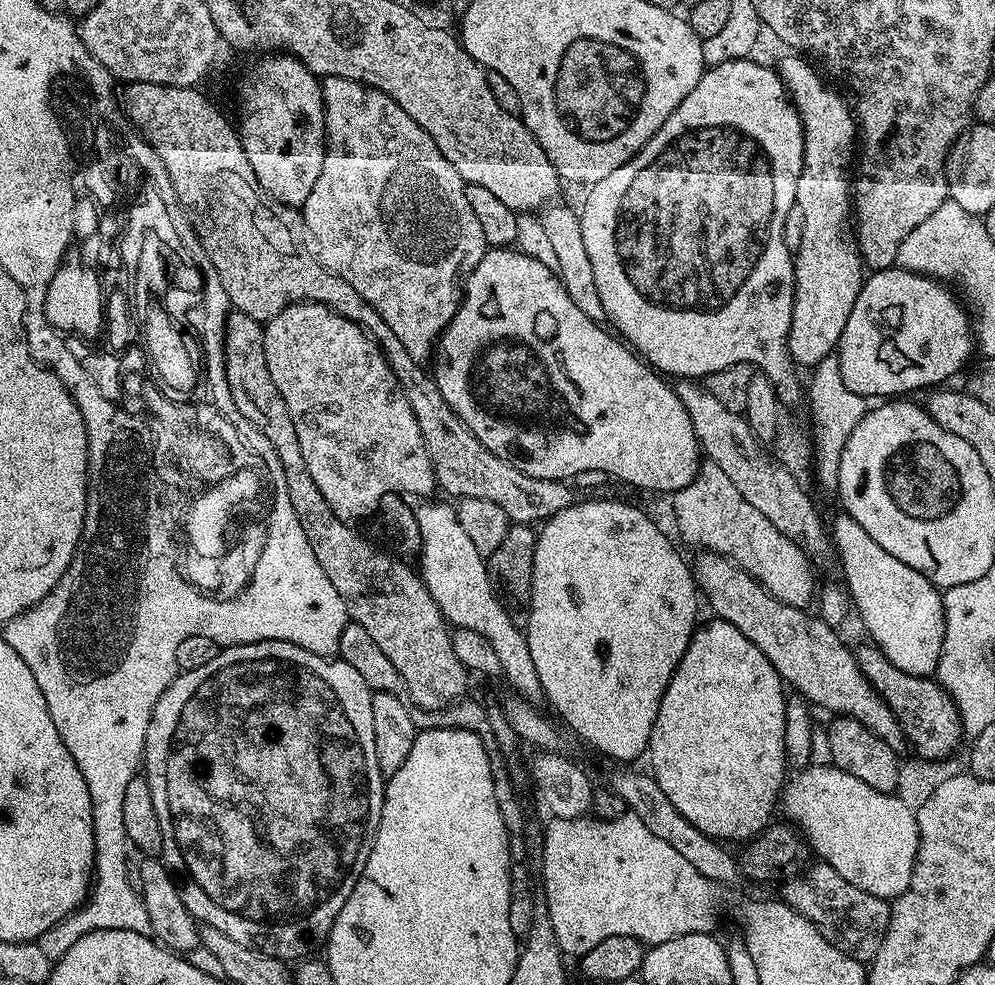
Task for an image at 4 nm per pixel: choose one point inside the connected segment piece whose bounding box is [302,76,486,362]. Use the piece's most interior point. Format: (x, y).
(388, 213)

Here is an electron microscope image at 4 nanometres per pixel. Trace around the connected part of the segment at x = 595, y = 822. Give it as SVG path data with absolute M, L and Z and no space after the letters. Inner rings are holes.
M626 814L613 820L552 818L549 821L548 829L545 827L542 832L544 900L548 903L548 921L565 957L584 957L603 939L615 935L630 935L651 946L691 932L713 931L718 884L690 866L682 858L678 847L658 838L649 827L643 825L642 819Z

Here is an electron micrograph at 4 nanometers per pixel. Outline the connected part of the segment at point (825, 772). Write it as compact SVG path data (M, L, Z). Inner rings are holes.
M812 764L799 769L796 777L789 779L782 789L782 812L808 842L808 847L816 852L823 863L829 864L846 882L854 882L858 890L874 894L889 902L901 896L910 886L914 862L920 845L920 831L916 825L913 805L899 800L899 795L879 792L874 786L866 786L854 774L832 764Z

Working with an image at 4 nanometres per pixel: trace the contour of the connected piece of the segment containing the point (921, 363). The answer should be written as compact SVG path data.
M893 266L873 271L865 279L854 310L850 310L850 318L846 318L846 330L840 335L838 359L842 382L846 382L854 394L865 398L900 398L919 388L943 385L940 383L950 379L971 358L972 348L974 352L974 328L957 293L947 283Z

